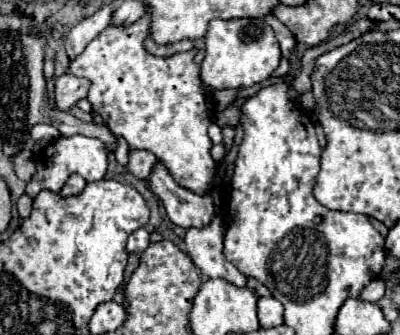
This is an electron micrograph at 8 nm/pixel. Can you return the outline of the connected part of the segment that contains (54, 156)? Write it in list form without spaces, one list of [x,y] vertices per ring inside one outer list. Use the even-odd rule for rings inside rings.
[[[74,134],[70,138],[60,136],[58,140],[54,140],[52,144],[48,144],[42,154],[36,156],[36,174],[34,178],[28,182],[26,186],[26,194],[28,196],[36,196],[40,190],[52,190],[52,192],[60,192],[60,188],[66,184],[66,180],[70,178],[70,174],[80,174],[86,182],[94,182],[104,178],[108,170],[108,152],[104,148],[104,142],[98,138],[88,138],[82,134]]]

